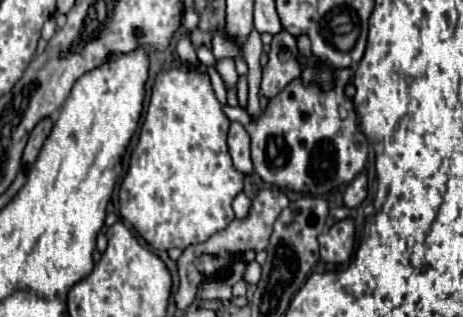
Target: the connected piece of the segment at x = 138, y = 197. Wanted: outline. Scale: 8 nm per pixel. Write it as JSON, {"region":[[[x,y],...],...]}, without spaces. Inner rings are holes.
{"region":[[[173,68],[167,72],[159,72],[153,88],[151,88],[151,100],[149,100],[149,108],[145,114],[145,122],[141,126],[141,138],[131,154],[131,168],[127,170],[123,182],[121,182],[121,190],[119,190],[119,212],[123,220],[129,220],[129,224],[139,232],[139,236],[149,242],[155,250],[169,250],[169,248],[187,248],[189,244],[199,244],[205,242],[211,234],[215,234],[217,230],[223,230],[233,218],[235,212],[231,208],[233,198],[243,190],[243,172],[235,170],[233,162],[231,162],[231,154],[227,148],[227,130],[229,130],[229,118],[223,114],[221,104],[213,92],[211,80],[207,74],[201,74],[199,70],[185,70],[185,68]]]}

